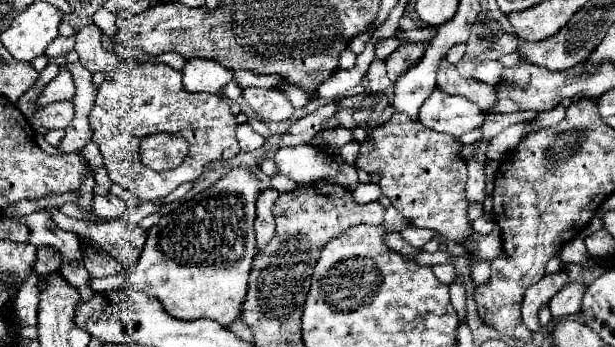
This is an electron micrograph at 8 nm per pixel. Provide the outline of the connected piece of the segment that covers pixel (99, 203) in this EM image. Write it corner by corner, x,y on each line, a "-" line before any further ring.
114,195
96,197
92,201
92,207
94,207
94,213
104,221
114,221
114,219
120,219
122,215
130,213
128,203
122,197
114,197

